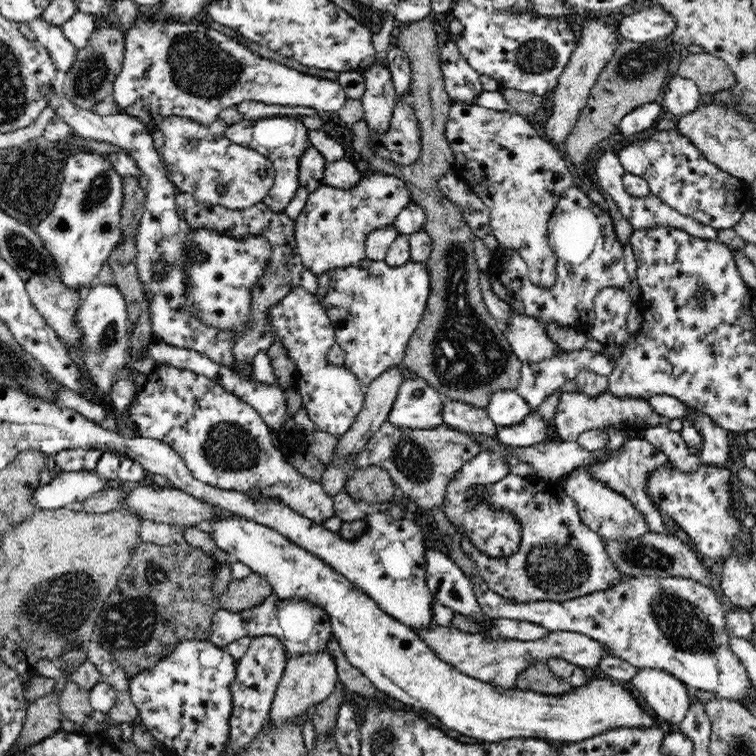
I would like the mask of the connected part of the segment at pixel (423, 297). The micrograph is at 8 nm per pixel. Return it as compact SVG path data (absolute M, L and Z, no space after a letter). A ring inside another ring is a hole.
M366 257L356 265L333 268L318 277L314 294L334 325L336 343L345 352L344 366L364 385L398 367L409 338L422 320L431 291L426 262L388 266Z

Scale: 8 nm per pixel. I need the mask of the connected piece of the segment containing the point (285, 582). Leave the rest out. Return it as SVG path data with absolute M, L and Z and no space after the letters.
M236 515L220 518L216 516L204 522L200 529L207 531L216 546L230 554L233 560L243 562L251 568L251 572L262 575L280 598L310 601L313 605L322 607L330 617L333 636L340 643L342 653L378 690L408 707L418 707L430 712L442 724L462 736L477 738L479 742L498 742L522 737L562 744L577 743L620 727L647 729L656 726L658 719L648 715L640 707L630 688L610 678L590 679L586 686L576 686L566 694L552 696L516 687L502 688L460 673L456 667L440 659L413 629L386 614L362 589L358 589L317 555L294 544L272 527Z

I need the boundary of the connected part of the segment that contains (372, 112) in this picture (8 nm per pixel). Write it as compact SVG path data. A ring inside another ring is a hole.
M376 61L363 75L366 85L361 98L363 119L371 132L386 134L397 100L391 72Z

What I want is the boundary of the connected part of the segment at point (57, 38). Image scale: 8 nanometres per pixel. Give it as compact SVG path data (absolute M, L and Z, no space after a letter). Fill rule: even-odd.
M36 18L28 23L36 35L37 42L40 42L61 75L65 75L72 66L74 66L74 56L76 48L70 43L63 34L62 28L53 26L42 18Z

